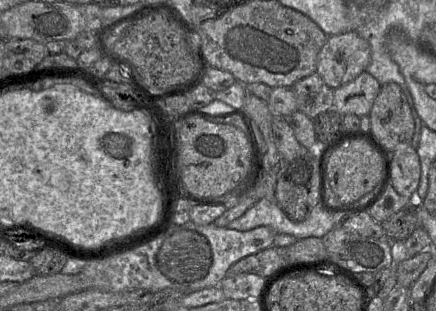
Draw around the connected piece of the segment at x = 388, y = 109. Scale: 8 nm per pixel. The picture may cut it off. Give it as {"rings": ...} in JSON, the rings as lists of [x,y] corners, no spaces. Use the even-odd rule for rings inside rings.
{"rings":[[[396,83],[381,86],[369,113],[370,131],[393,152],[399,145],[411,143],[415,122],[406,96]]]}

